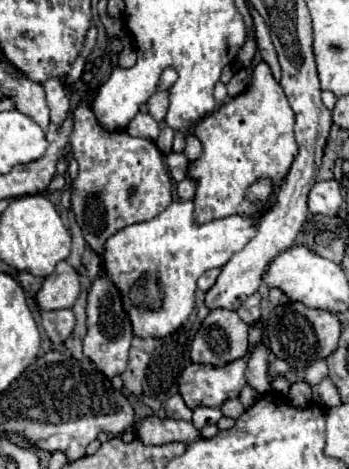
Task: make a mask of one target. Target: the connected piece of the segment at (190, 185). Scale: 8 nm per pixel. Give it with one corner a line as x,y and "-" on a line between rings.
184,178
184,180
178,184
178,198
180,198
180,200
192,200
192,198
194,198
194,192
196,192
194,180

